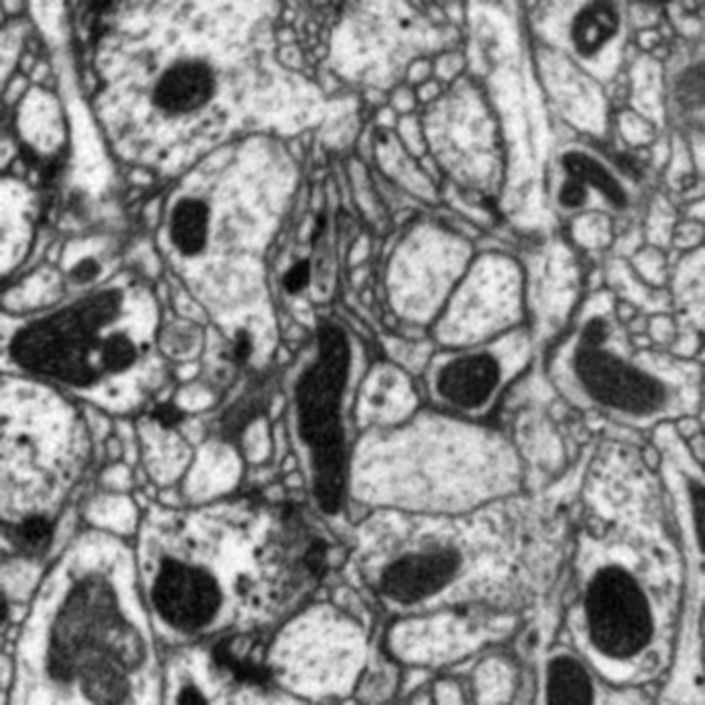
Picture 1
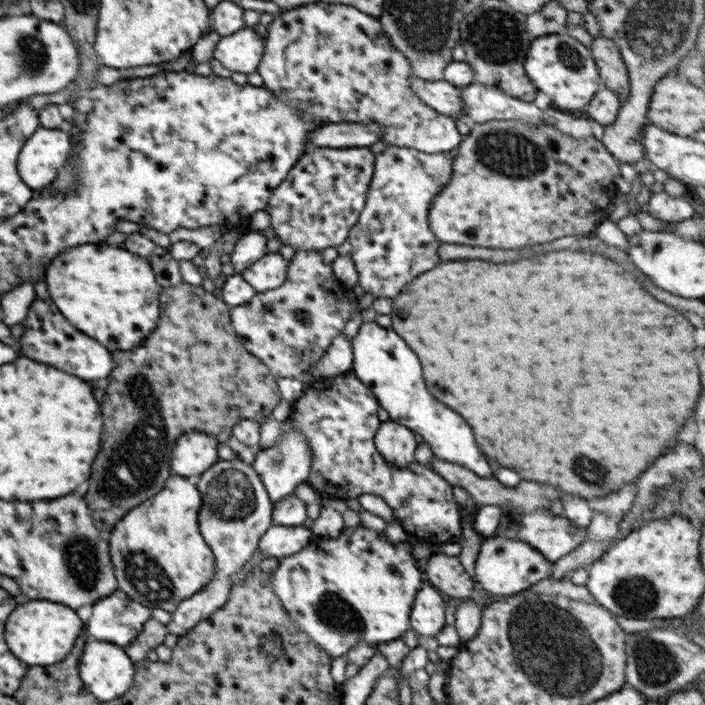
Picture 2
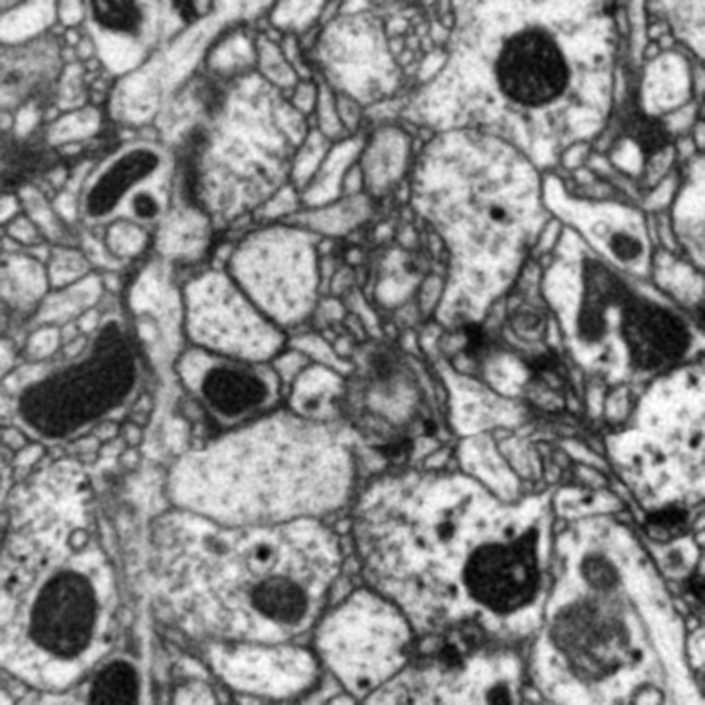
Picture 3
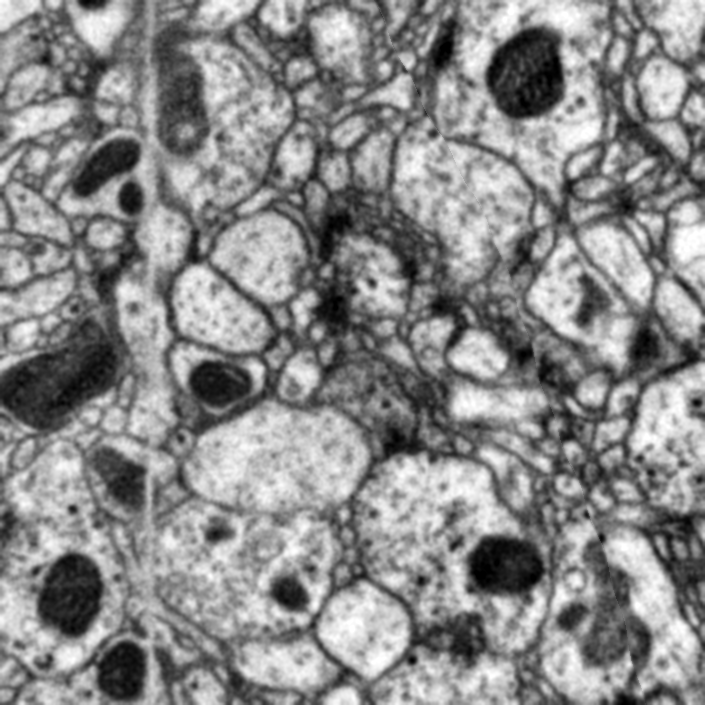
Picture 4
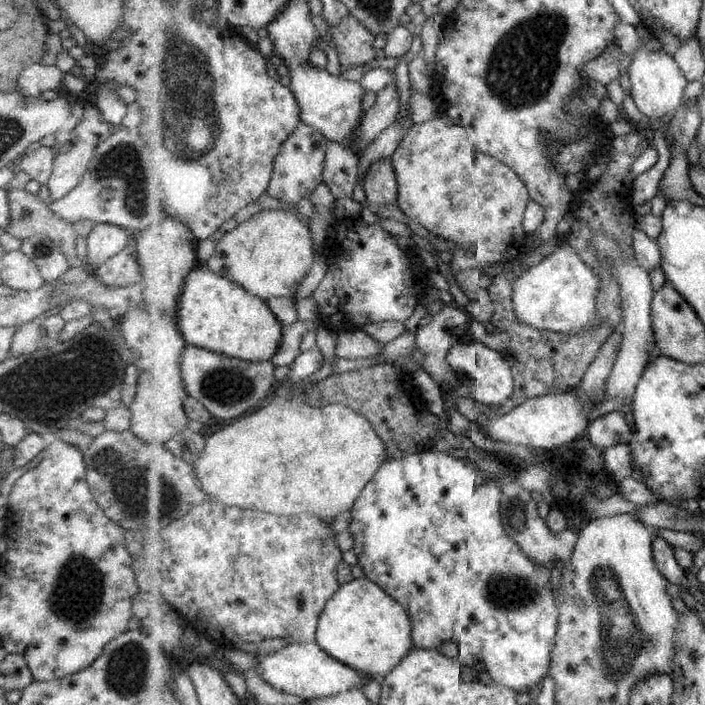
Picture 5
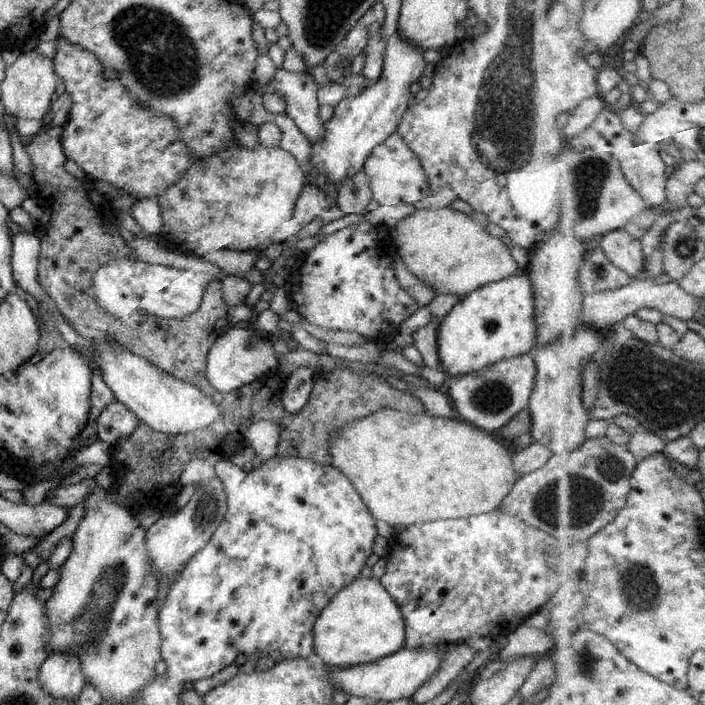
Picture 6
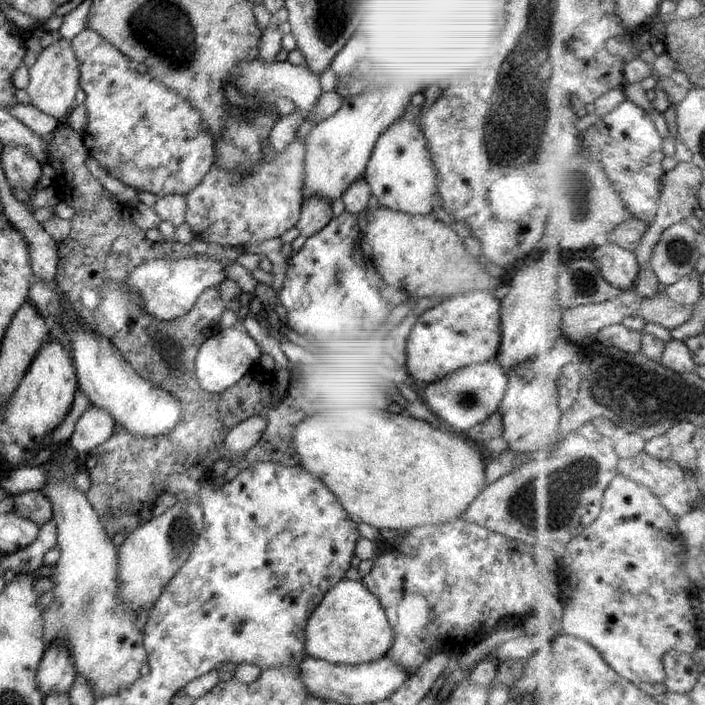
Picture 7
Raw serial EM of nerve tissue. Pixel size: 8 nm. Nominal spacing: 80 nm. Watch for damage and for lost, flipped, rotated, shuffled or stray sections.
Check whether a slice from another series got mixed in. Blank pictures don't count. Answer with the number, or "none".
2

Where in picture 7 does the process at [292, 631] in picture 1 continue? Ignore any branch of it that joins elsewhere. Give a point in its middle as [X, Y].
[349, 627]

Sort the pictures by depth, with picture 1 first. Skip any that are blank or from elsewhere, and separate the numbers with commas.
1, 3, 4, 5, 6, 7

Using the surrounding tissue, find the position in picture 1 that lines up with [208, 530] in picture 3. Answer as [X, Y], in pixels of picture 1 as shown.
[477, 518]

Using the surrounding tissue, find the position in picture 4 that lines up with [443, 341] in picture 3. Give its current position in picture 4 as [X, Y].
[427, 330]

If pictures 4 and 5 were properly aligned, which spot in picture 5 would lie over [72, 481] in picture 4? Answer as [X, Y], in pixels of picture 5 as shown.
[76, 482]

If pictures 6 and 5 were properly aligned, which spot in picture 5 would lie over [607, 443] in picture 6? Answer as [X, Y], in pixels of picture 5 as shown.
[108, 433]

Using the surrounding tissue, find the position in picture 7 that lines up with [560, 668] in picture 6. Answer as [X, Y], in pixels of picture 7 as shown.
[541, 675]

